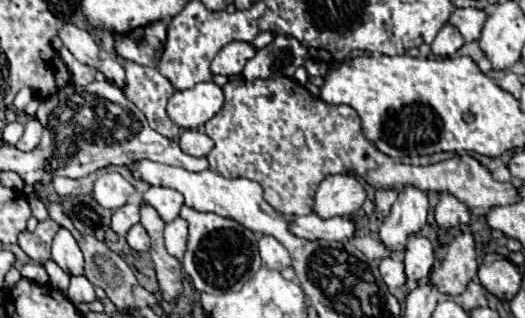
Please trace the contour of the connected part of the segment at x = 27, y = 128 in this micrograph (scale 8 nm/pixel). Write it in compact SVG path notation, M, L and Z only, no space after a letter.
M28 119L26 125L24 125L24 135L16 143L16 147L22 149L22 151L32 151L40 143L40 137L42 137L42 125L40 125L40 121L38 119Z

